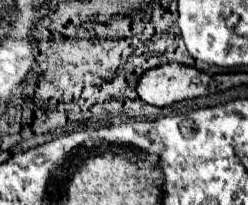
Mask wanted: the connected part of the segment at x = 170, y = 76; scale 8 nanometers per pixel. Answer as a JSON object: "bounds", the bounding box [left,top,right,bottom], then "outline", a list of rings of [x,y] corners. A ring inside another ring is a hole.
{"bounds":[136,63,218,107],"outline":[[[164,63],[148,69],[136,85],[138,97],[156,107],[208,95],[214,89],[218,89],[218,75],[208,75],[182,63]]]}

